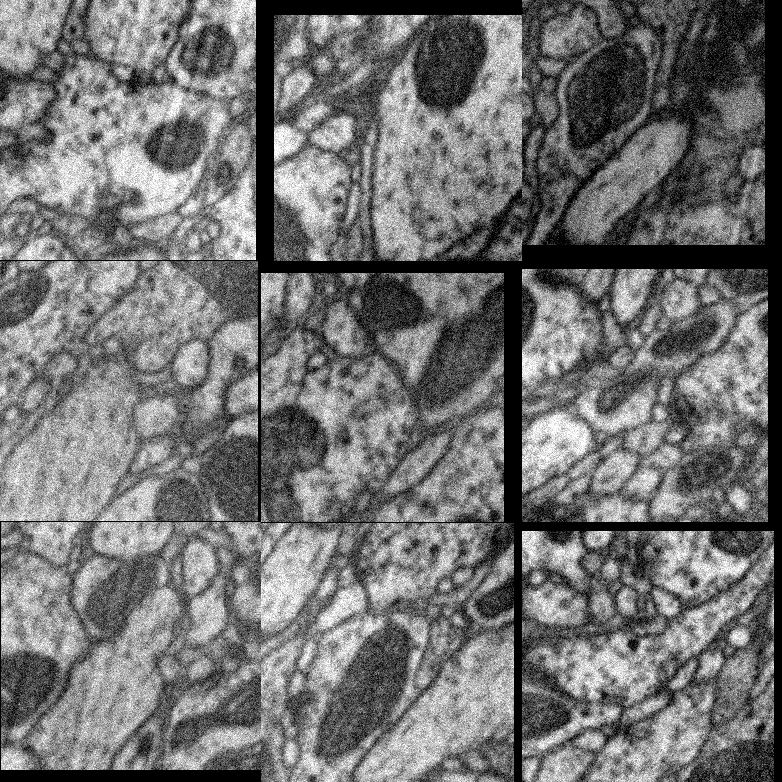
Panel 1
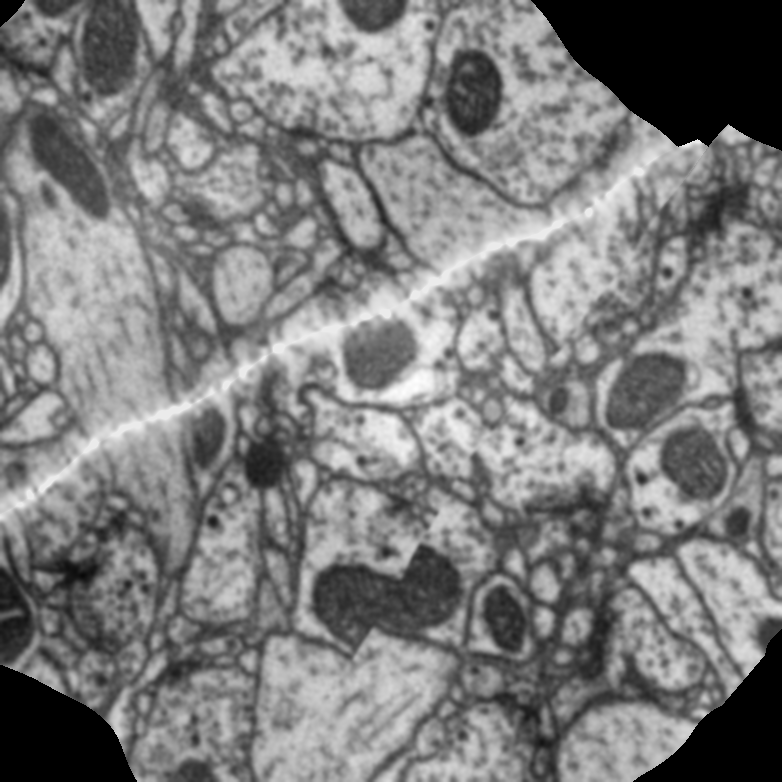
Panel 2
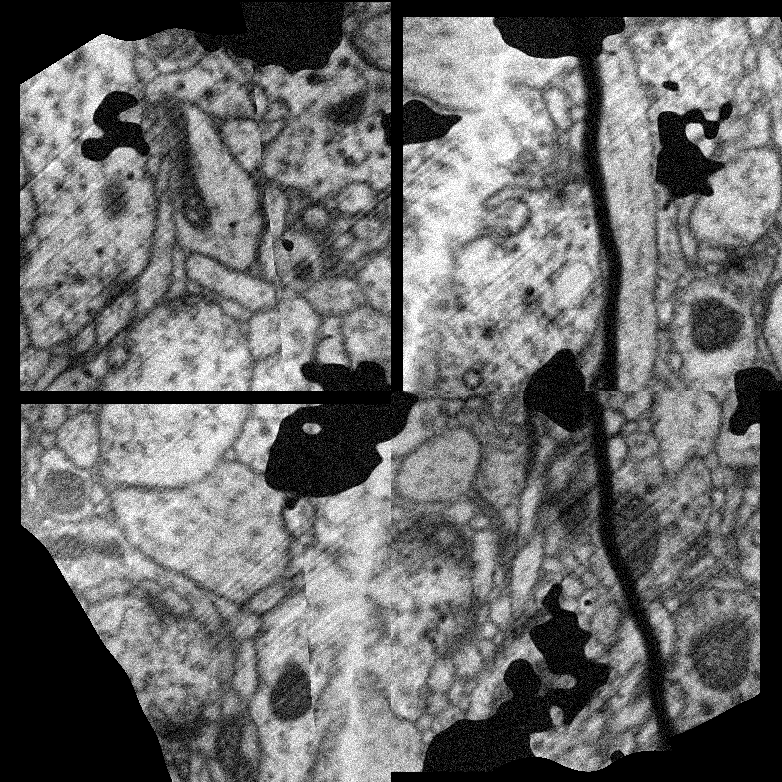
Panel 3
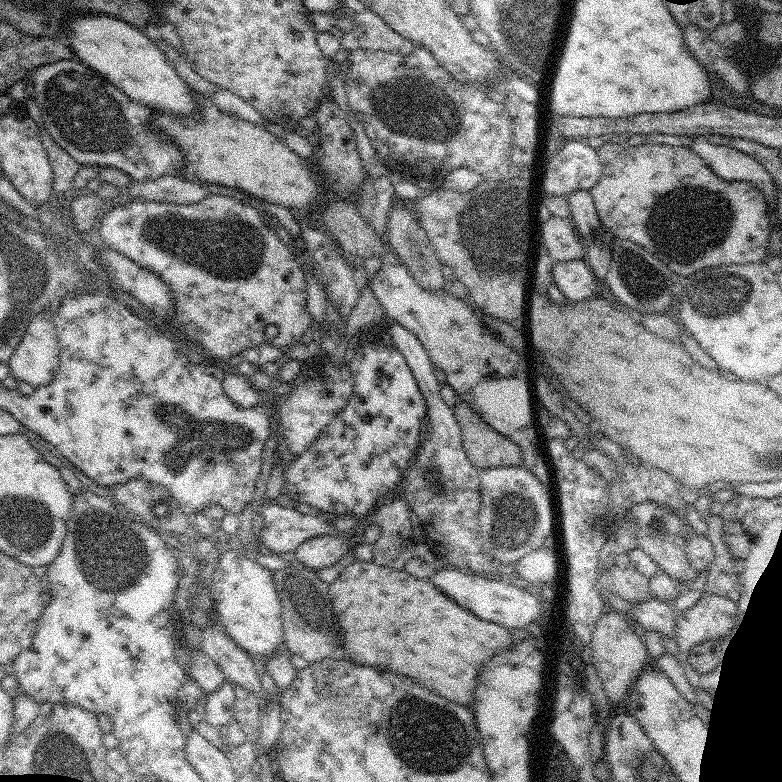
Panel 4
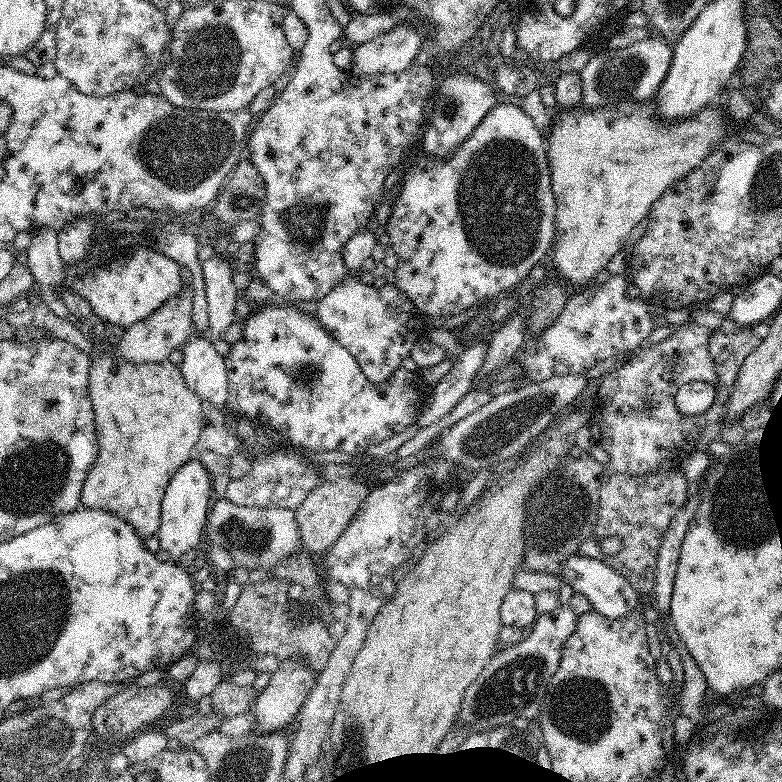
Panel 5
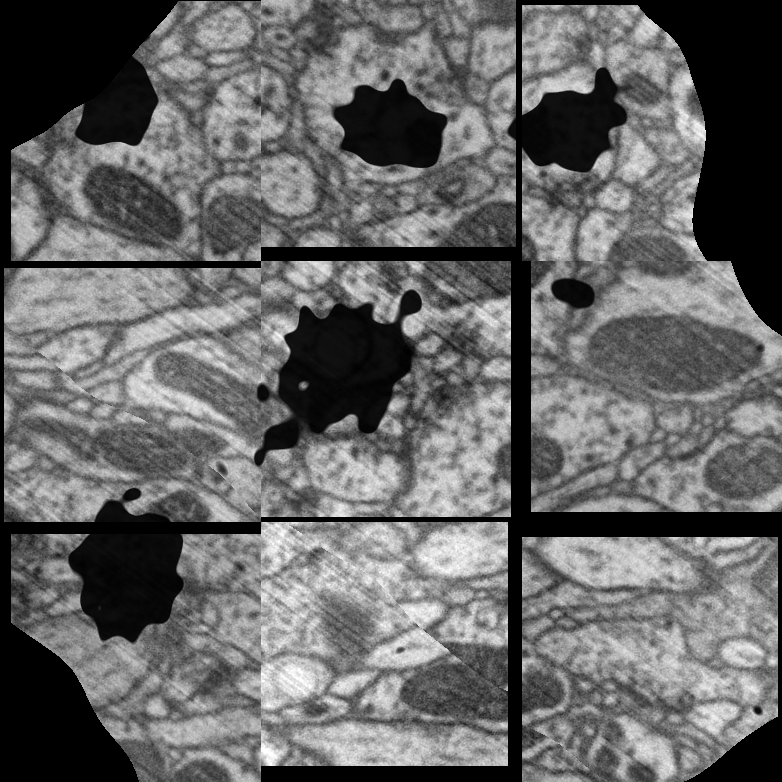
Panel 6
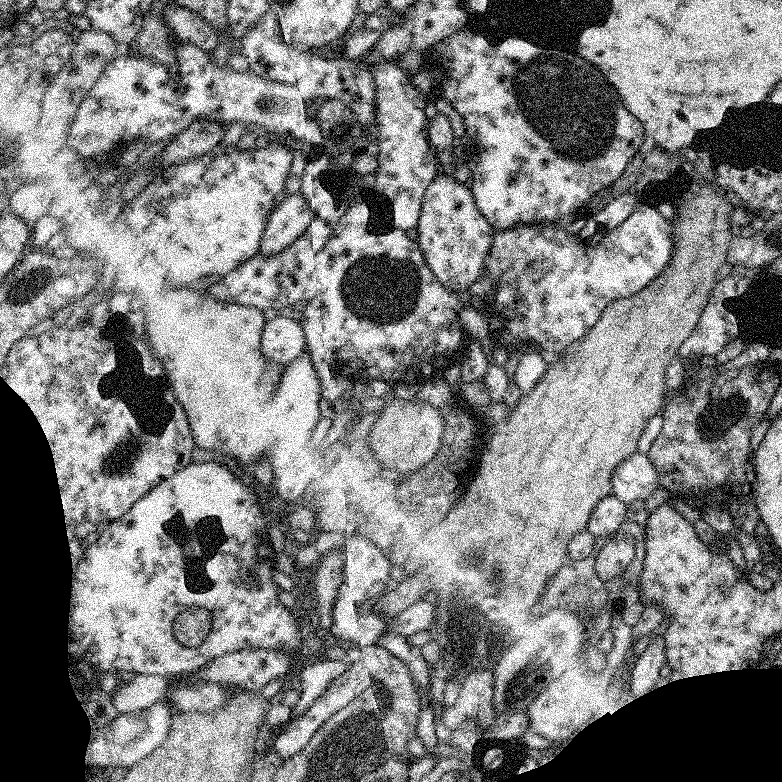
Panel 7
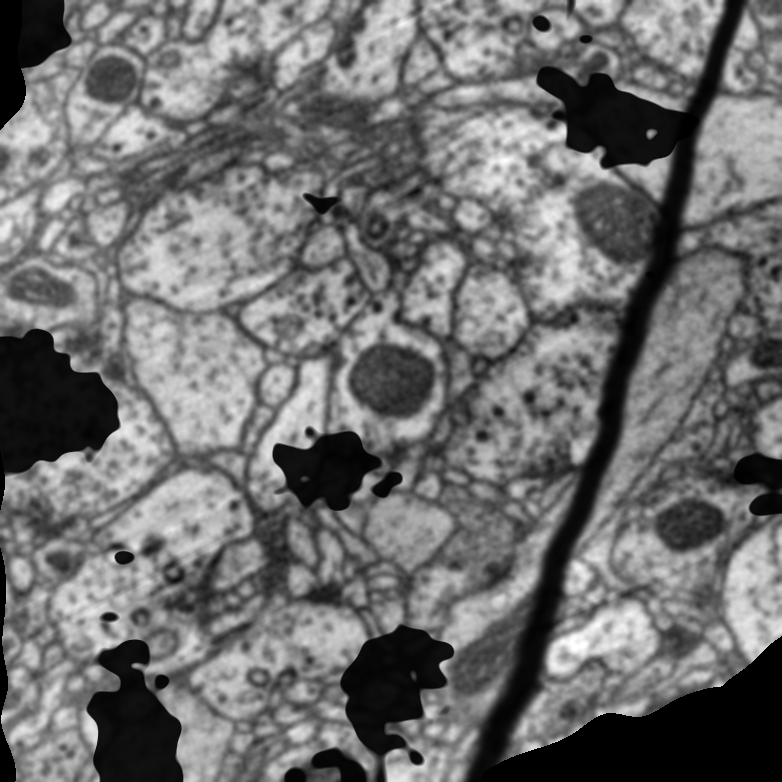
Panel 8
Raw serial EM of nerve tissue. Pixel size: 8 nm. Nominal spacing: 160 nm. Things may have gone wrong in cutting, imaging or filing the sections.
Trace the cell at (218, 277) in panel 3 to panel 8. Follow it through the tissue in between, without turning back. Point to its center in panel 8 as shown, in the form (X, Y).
(376, 266)

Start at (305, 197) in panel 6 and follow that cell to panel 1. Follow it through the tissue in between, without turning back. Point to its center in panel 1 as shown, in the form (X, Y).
(131, 530)

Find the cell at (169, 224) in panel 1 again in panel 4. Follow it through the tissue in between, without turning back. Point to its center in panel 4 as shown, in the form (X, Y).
(236, 663)

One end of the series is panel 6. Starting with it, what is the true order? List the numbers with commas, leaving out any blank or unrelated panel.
6, 1, 4, 5, 2, 7, 8, 3

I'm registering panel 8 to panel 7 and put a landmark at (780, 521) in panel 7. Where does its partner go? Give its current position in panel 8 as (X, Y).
(749, 640)

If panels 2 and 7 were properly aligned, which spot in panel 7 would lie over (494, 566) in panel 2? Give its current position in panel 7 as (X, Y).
(493, 53)

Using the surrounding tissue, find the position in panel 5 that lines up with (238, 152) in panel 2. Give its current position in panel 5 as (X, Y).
(230, 605)

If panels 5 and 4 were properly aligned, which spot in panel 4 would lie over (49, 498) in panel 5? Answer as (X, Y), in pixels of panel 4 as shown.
(444, 726)

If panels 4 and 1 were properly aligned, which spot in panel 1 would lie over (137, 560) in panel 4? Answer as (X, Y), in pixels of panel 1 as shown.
(173, 158)

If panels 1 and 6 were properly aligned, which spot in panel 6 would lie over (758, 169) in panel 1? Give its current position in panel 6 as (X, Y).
(759, 666)

